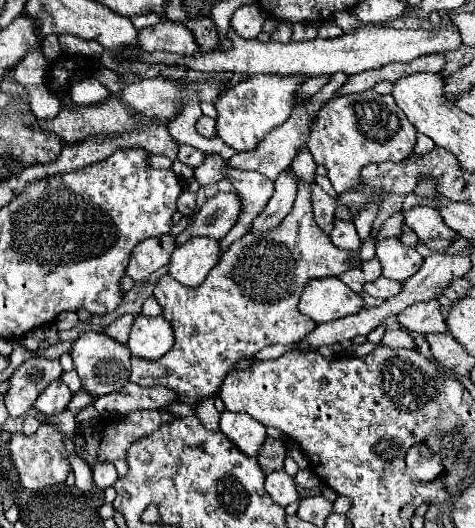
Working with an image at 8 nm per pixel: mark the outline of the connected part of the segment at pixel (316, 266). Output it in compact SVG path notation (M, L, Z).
M307 149L299 153L293 159L291 167L303 179L303 183L299 185L297 199L295 199L291 213L283 219L277 231L269 231L261 235L253 235L253 233L243 235L239 241L235 241L229 247L229 251L219 259L217 267L209 271L209 275L197 289L187 289L175 279L171 279L169 275L163 275L159 279L159 283L153 289L153 297L163 307L163 317L171 323L175 331L175 345L171 351L167 351L157 361L145 361L139 357L131 357L133 371L131 371L129 381L141 387L173 387L173 391L177 391L179 403L183 405L199 403L203 399L213 397L219 391L225 375L237 363L245 359L253 359L255 353L259 353L265 345L279 343L289 349L289 345L293 345L295 341L301 341L305 335L309 335L309 331L313 331L315 323L297 311L299 295L305 283L317 277L337 277L349 269L359 267L361 259L359 259L359 251L335 247L331 237L325 231L321 231L317 223L313 221L311 183L313 183L317 163L313 161L311 153Z

